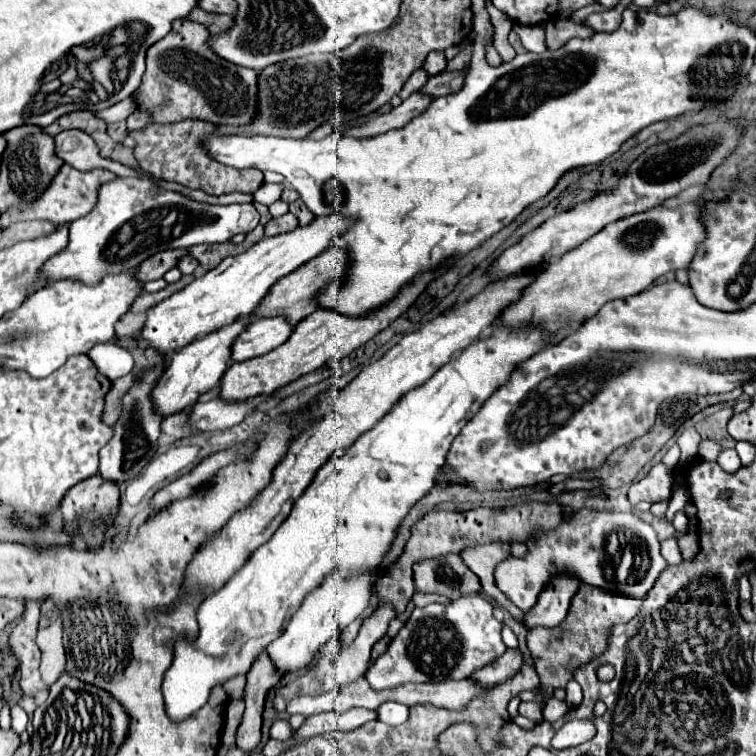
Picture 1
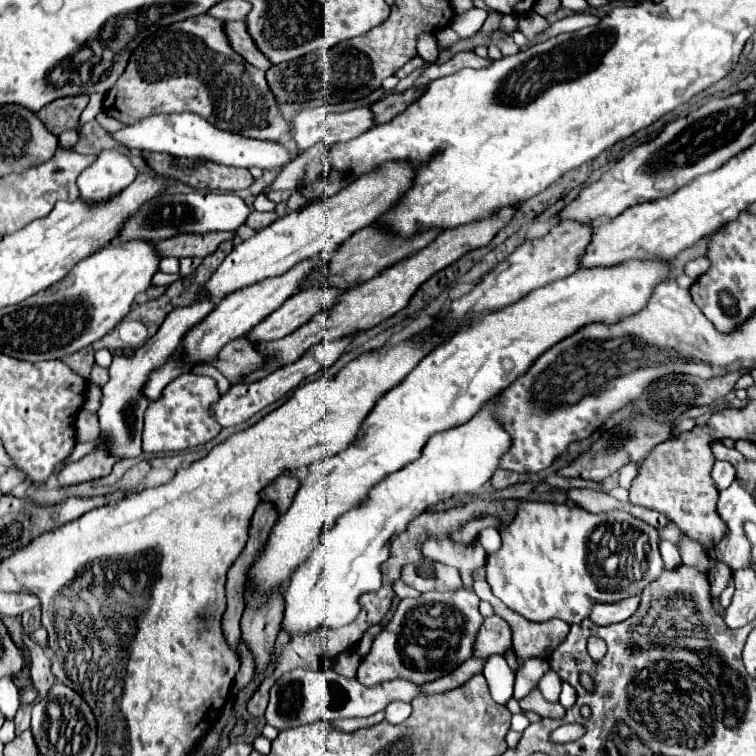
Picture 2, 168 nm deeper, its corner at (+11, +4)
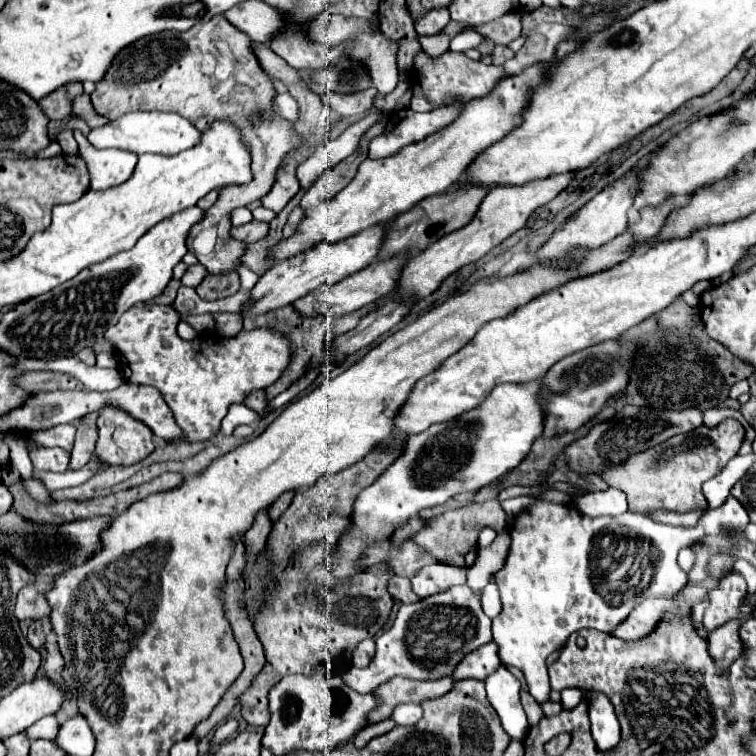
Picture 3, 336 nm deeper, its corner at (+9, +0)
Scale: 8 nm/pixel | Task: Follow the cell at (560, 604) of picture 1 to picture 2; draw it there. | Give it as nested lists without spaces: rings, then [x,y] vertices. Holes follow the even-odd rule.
[[[498,615],[484,619],[484,625],[480,629],[480,635],[478,635],[478,641],[476,641],[476,647],[474,647],[474,655],[486,659],[494,653],[504,653],[510,647],[512,647],[510,625]]]

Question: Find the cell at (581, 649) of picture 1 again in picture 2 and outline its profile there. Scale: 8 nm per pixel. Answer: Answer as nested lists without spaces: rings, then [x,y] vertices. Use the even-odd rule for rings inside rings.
[[[638,595],[622,599],[620,603],[596,603],[596,607],[592,607],[590,619],[596,621],[598,625],[620,623],[620,621],[628,619],[638,609],[638,603],[640,603]]]

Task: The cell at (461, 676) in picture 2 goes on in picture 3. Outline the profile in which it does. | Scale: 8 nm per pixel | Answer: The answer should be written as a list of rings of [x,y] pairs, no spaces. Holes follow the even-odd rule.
[[[394,677],[382,683],[382,687],[376,687],[376,691],[372,693],[372,695],[378,695],[378,699],[382,699],[382,707],[378,707],[378,711],[374,711],[374,715],[370,715],[366,723],[372,725],[388,719],[394,707],[402,703],[420,703],[426,697],[440,697],[448,693],[452,685],[454,681],[450,677],[438,679],[438,681],[414,681],[406,677]]]

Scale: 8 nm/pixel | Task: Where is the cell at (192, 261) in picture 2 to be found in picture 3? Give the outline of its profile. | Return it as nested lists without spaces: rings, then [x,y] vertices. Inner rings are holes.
[[[192,265],[192,267],[188,267],[188,271],[184,273],[184,277],[182,277],[182,285],[186,285],[186,287],[198,287],[198,283],[202,283],[202,279],[208,275],[208,271],[206,271],[206,267],[204,265]]]

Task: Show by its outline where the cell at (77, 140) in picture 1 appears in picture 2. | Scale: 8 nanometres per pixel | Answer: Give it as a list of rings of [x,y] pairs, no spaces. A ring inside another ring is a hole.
[[[64,131],[64,133],[58,135],[58,147],[60,149],[72,151],[76,147],[76,143],[78,143],[78,135],[74,131]]]

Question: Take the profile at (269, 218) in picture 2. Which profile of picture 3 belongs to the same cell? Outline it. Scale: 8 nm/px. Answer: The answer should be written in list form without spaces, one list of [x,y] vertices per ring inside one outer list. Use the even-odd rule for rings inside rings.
[[[250,221],[248,225],[230,229],[230,237],[244,243],[254,243],[258,239],[264,239],[266,233],[268,233],[268,223],[258,223],[258,221]]]

